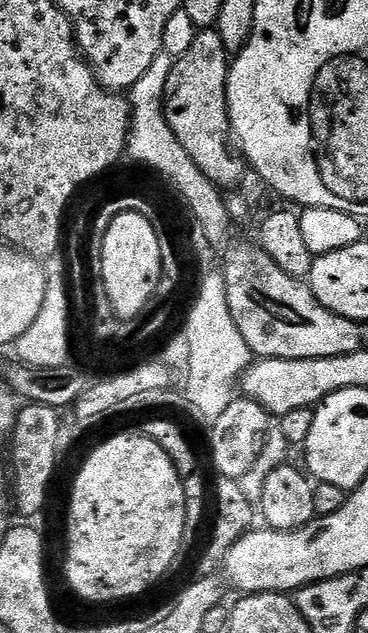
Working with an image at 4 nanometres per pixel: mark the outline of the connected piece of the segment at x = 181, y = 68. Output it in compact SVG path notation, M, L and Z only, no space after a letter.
M215 30L197 31L194 46L172 61L170 78L166 78L164 114L174 138L182 142L182 150L194 158L198 170L206 174L221 190L235 189L246 173L246 164L234 151L228 123L228 70L230 54L222 46Z

